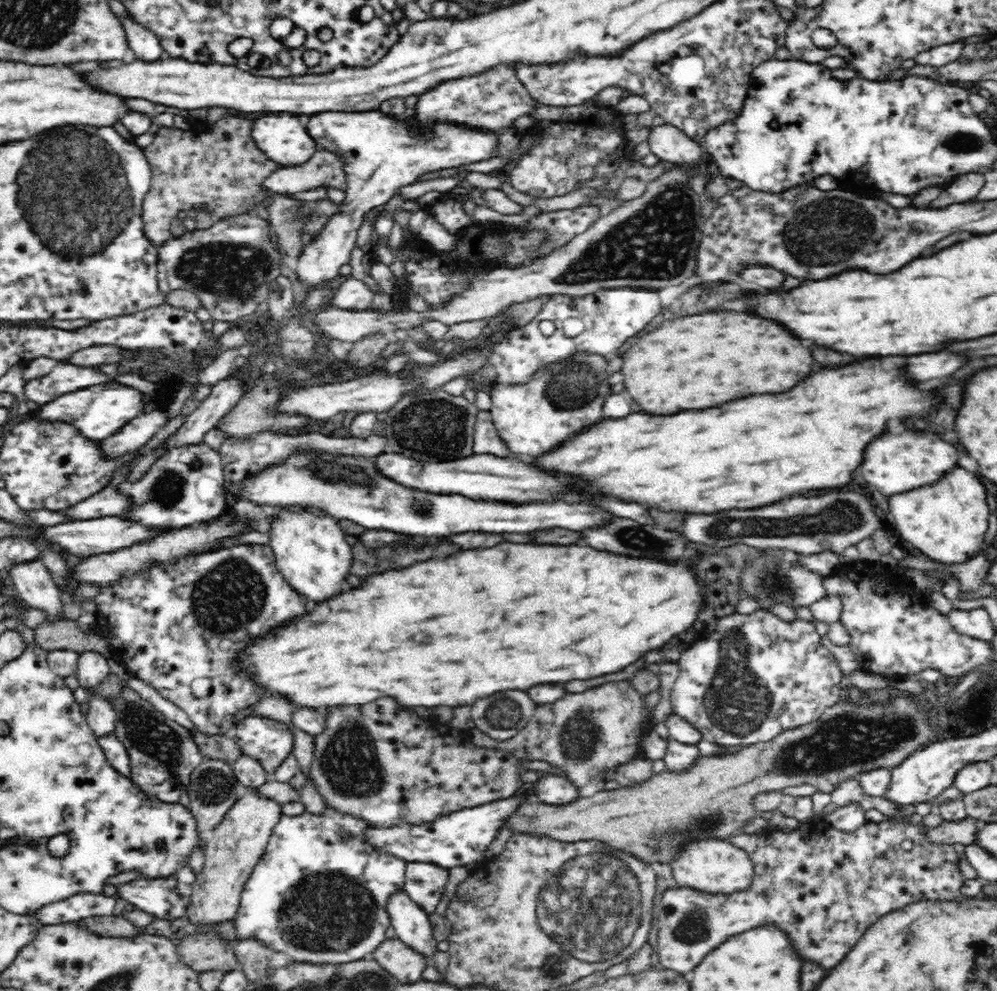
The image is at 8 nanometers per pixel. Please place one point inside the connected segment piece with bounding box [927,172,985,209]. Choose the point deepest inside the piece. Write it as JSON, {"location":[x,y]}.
{"location":[963,188]}

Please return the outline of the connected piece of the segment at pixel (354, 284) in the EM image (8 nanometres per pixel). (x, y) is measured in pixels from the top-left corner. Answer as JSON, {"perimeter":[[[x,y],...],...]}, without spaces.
{"perimeter":[[[346,276],[333,292],[330,302],[344,310],[361,311],[372,308],[374,293],[358,278]]]}

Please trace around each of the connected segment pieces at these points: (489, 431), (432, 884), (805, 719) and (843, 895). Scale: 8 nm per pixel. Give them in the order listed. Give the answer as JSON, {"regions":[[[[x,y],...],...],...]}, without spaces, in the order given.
{"regions":[[[[480,410],[476,413],[476,424],[474,424],[474,454],[496,454],[496,456],[508,456],[510,452],[506,452],[506,444],[502,444],[502,440],[498,438],[494,426],[492,426],[492,418],[488,410]]],[[[409,862],[404,890],[426,914],[434,914],[448,878],[448,869],[427,862]]],[[[762,608],[757,609],[752,614],[734,612],[724,616],[722,620],[718,620],[718,626],[716,626],[716,630],[712,634],[708,634],[704,640],[692,644],[690,648],[686,648],[684,652],[681,652],[680,658],[676,662],[679,666],[679,676],[672,685],[670,692],[672,714],[682,717],[696,727],[702,732],[704,739],[707,741],[734,747],[735,749],[757,742],[766,742],[784,731],[816,720],[828,707],[834,706],[834,704],[843,700],[845,690],[840,686],[843,678],[842,673],[840,673],[840,669],[831,652],[822,645],[821,636],[816,633],[815,623],[815,621],[808,622],[808,620],[802,620],[802,618],[794,618],[790,622],[786,622],[780,616],[776,616],[773,612],[768,612]]],[[[866,821],[856,830],[846,831],[839,827],[820,828],[818,824],[804,822],[791,832],[770,827],[758,833],[742,832],[730,842],[746,851],[754,863],[750,888],[733,895],[707,895],[682,887],[676,890],[667,889],[662,894],[658,914],[657,941],[661,968],[682,974],[690,972],[702,962],[708,952],[728,940],[728,936],[773,925],[787,936],[798,956],[830,970],[846,956],[866,928],[883,914],[918,901],[948,902],[962,897],[960,888],[965,878],[959,870],[956,851],[951,845],[932,844],[926,840],[918,825]]]]}

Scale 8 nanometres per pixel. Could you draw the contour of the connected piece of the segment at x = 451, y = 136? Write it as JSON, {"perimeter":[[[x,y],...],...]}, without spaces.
{"perimeter":[[[380,110],[315,112],[304,124],[308,136],[343,164],[347,178],[346,199],[339,206],[339,212],[332,215],[321,235],[312,244],[305,245],[299,256],[295,272],[310,286],[318,286],[340,275],[340,267],[350,262],[357,231],[370,210],[385,205],[400,188],[413,184],[419,174],[487,159],[493,156],[493,148],[498,145],[496,135],[450,125],[439,125],[434,128],[432,140],[422,140],[407,116],[392,118]]]}

